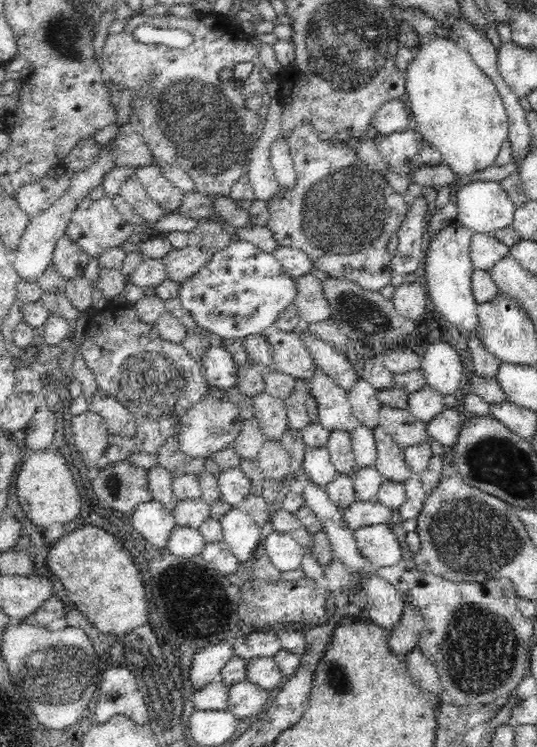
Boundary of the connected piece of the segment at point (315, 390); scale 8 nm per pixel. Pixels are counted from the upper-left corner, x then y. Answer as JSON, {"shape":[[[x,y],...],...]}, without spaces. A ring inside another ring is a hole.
{"shape":[[[316,367],[309,381],[312,382],[310,394],[317,402],[319,423],[330,432],[340,430],[350,433],[360,425],[360,421],[354,416],[346,391],[320,367]]]}

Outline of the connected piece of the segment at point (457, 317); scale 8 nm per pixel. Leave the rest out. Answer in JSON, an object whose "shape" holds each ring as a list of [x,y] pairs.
{"shape":[[[451,221],[438,234],[429,240],[425,248],[424,278],[431,309],[435,314],[450,321],[454,326],[464,332],[476,333],[478,330],[477,304],[471,291],[471,276],[475,269],[470,256],[470,243],[473,232],[458,222]]]}

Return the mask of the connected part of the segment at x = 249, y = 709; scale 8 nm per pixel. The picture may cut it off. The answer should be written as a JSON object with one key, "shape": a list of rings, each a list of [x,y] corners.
{"shape":[[[248,679],[229,686],[227,710],[240,720],[262,712],[268,705],[268,691],[258,688]]]}

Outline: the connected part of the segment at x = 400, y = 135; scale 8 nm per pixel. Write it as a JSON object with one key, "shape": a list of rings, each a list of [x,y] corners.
{"shape":[[[407,129],[376,140],[377,149],[389,167],[402,176],[408,175],[408,179],[422,164],[419,154],[425,143],[420,133]]]}

